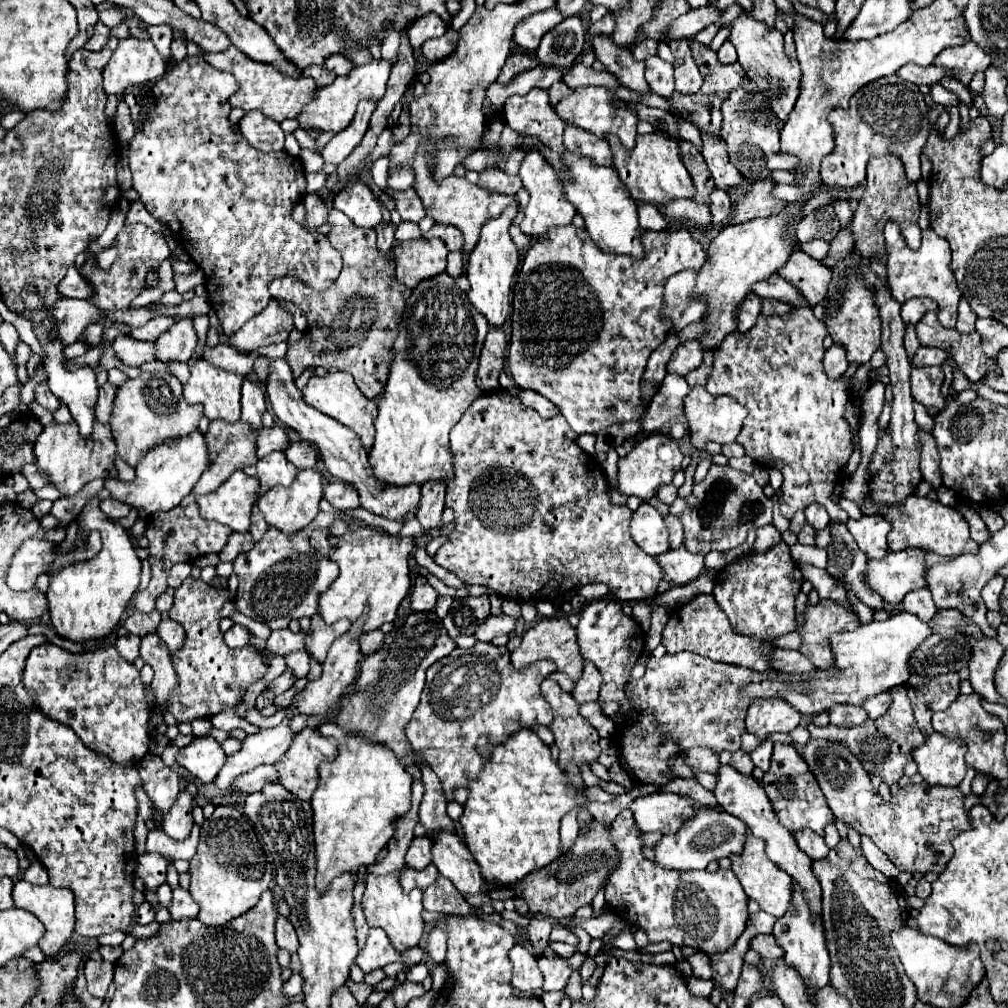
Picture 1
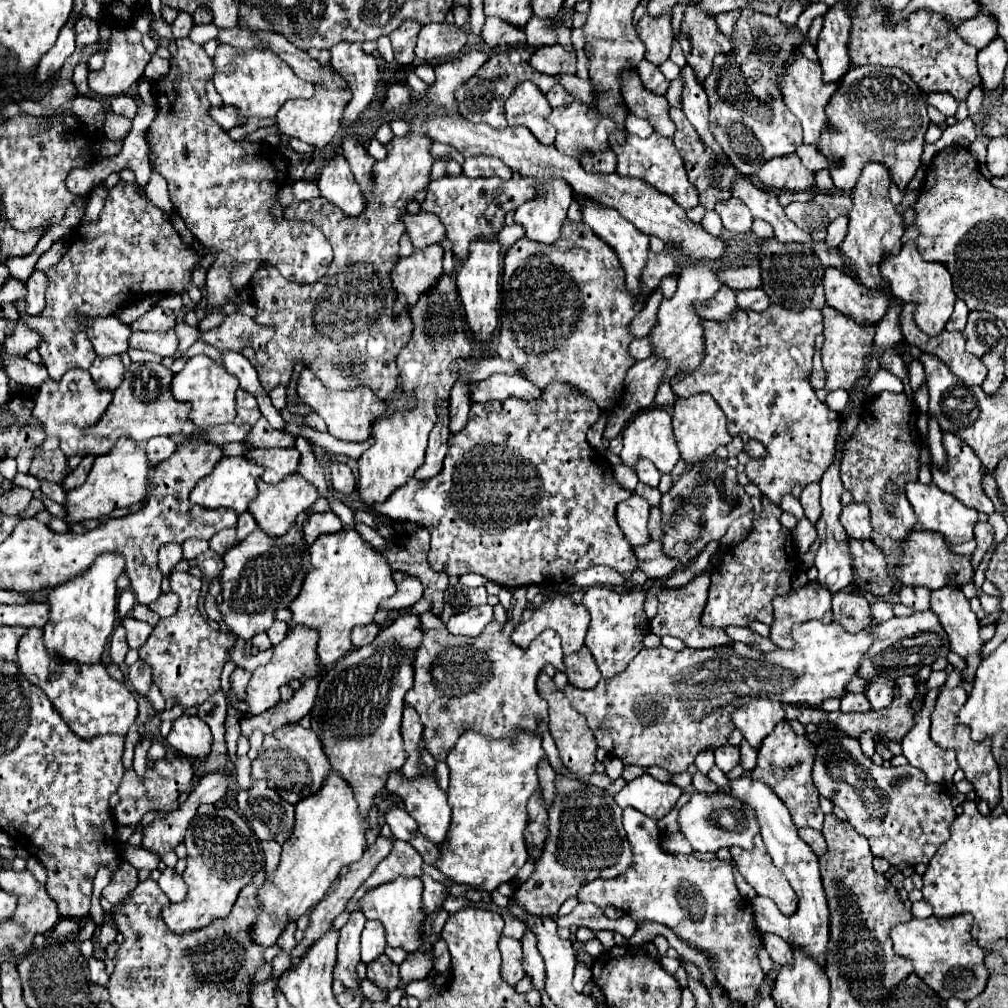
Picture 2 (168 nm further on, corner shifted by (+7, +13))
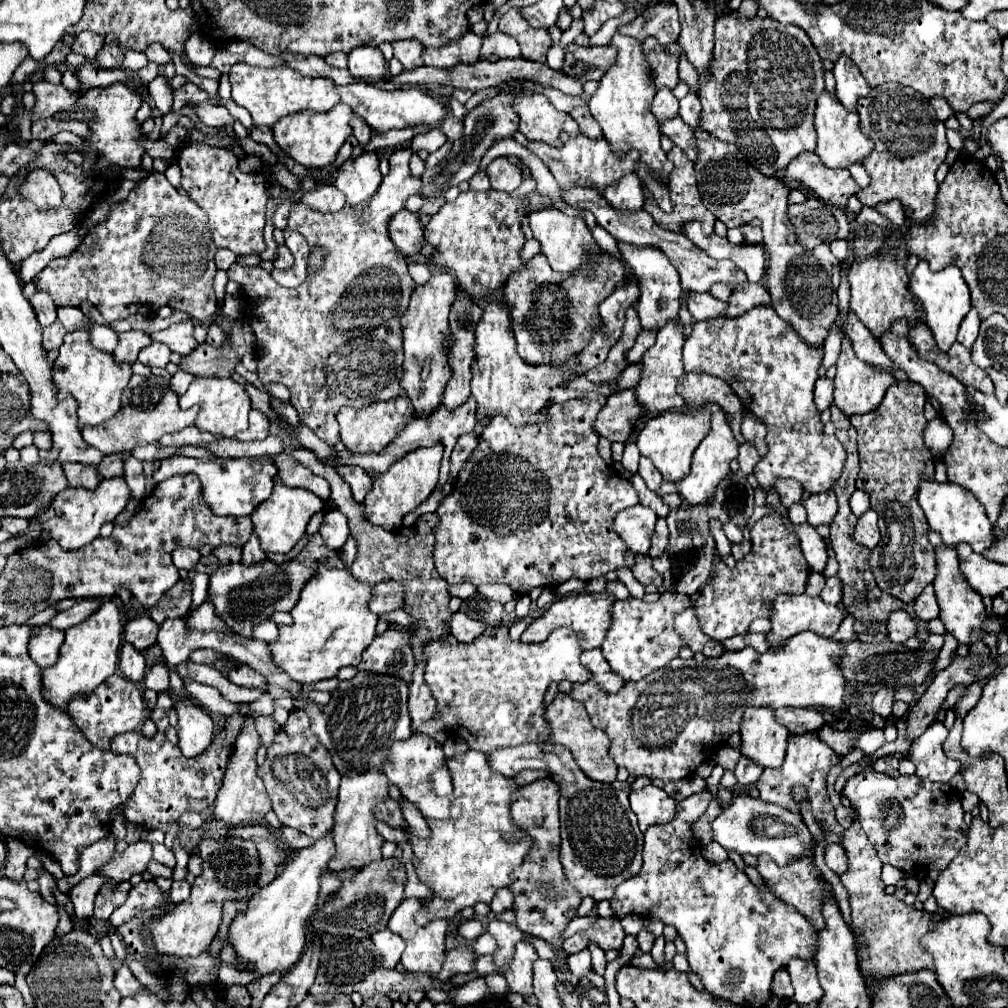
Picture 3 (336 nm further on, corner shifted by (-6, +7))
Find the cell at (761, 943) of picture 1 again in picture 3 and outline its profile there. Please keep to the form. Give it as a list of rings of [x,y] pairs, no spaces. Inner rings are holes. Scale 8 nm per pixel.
[[[792,958],[786,966],[792,984],[794,984],[794,1000],[796,1004],[810,1004],[814,1000],[820,1000],[824,996],[824,990],[818,984],[816,966],[812,960],[800,960]]]

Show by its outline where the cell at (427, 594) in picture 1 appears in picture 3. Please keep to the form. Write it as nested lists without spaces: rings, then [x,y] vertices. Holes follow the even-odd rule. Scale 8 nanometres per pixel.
[[[380,582],[380,590],[374,592],[376,596],[370,600],[370,610],[374,614],[388,614],[394,610],[404,608],[404,584],[402,582]]]

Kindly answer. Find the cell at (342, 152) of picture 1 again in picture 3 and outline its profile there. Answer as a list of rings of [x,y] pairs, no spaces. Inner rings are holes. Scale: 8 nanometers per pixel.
[[[360,46],[354,48],[350,54],[350,64],[348,70],[354,78],[364,78],[364,80],[376,80],[386,74],[386,60],[382,52],[374,46]]]

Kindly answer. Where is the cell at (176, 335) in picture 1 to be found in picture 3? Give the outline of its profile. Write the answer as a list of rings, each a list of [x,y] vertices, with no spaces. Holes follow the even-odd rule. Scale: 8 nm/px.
[[[152,342],[150,346],[142,348],[140,354],[138,354],[138,360],[146,366],[166,366],[170,362],[170,350],[166,344],[160,344],[160,342]]]

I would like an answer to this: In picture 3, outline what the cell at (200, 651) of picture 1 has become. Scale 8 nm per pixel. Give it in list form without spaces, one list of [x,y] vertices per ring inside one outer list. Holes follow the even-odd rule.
[[[208,598],[186,616],[186,628],[188,632],[232,632],[224,622],[218,620],[214,604]]]

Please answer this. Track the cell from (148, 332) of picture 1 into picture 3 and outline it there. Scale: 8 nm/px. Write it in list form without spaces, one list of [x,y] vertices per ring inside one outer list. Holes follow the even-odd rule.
[[[192,320],[172,324],[166,330],[150,334],[150,338],[156,342],[164,342],[172,352],[178,352],[180,356],[186,356],[198,346],[198,342],[192,336]]]

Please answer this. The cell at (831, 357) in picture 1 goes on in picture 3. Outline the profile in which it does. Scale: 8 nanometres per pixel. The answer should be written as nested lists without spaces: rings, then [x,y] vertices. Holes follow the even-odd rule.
[[[822,376],[816,380],[816,390],[814,390],[814,402],[816,408],[822,412],[832,404],[832,392],[834,392],[834,380],[828,376]]]

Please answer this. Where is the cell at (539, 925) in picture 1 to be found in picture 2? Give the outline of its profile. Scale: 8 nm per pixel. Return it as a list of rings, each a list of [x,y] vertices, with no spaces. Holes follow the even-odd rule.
[[[527,930],[525,936],[523,936],[523,970],[525,974],[531,978],[531,984],[535,990],[543,990],[545,986],[545,970],[543,970],[543,958],[537,950],[537,942],[535,942],[535,936]]]

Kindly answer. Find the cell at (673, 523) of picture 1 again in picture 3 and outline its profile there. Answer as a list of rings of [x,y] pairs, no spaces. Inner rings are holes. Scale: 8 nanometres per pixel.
[[[658,518],[658,524],[656,524],[656,530],[654,530],[654,536],[652,536],[652,546],[650,546],[650,556],[656,558],[664,552],[664,546],[668,546],[668,526],[666,526],[666,520],[664,518]]]

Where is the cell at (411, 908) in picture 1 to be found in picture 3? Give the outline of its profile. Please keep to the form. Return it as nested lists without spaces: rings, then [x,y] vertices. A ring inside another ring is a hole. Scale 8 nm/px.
[[[404,898],[400,902],[400,906],[394,910],[394,914],[388,920],[388,928],[396,934],[400,934],[406,942],[406,950],[402,954],[402,964],[406,966],[406,970],[410,972],[438,972],[444,960],[446,948],[446,932],[448,928],[448,920],[435,919],[432,924],[420,926],[414,920],[414,914],[420,912],[420,904],[424,904],[422,898]]]

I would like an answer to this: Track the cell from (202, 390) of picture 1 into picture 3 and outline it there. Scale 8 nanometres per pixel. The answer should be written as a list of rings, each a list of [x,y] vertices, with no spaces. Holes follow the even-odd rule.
[[[194,378],[188,390],[180,396],[180,408],[198,408],[196,426],[216,436],[234,438],[238,432],[248,428],[248,412],[252,408],[244,386],[234,382],[232,378]]]

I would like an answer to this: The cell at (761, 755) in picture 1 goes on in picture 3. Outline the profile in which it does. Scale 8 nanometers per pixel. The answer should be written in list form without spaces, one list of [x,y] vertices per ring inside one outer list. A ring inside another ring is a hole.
[[[746,756],[740,758],[734,774],[736,774],[736,780],[738,784],[742,786],[748,786],[748,784],[756,784],[756,780],[762,776],[762,768],[758,764],[752,764],[752,760],[746,760]]]

